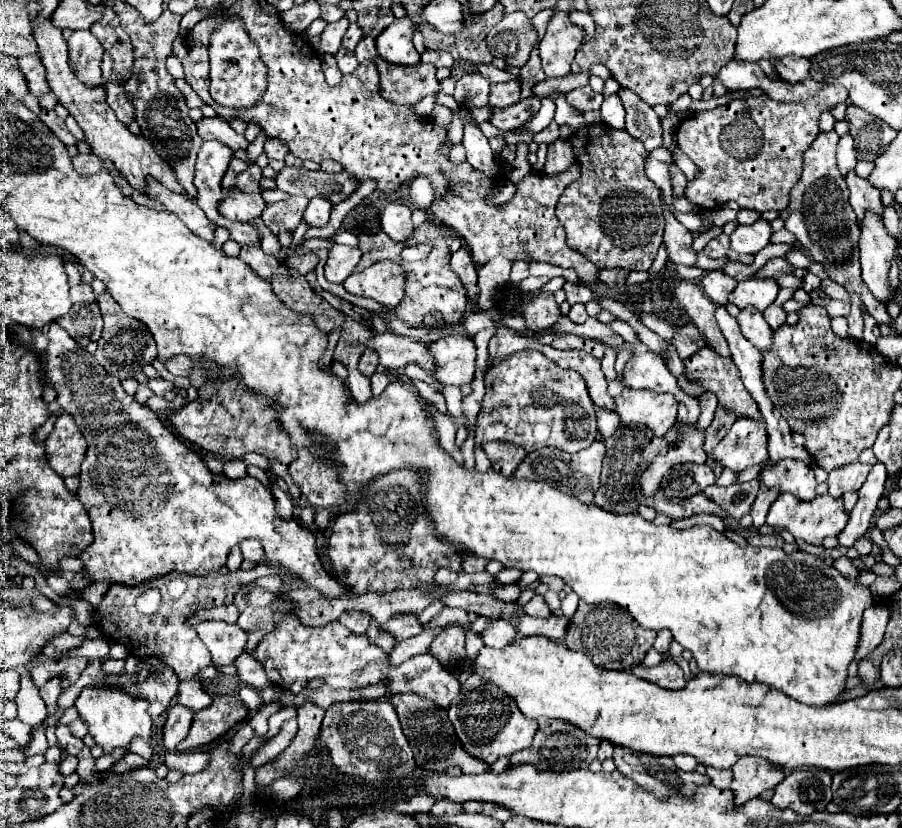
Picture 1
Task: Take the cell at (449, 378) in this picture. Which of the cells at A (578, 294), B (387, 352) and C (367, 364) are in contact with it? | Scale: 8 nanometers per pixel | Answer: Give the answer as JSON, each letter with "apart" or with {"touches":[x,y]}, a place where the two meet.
{"A":"apart","B":{"touches":[433,360]},"C":"apart"}

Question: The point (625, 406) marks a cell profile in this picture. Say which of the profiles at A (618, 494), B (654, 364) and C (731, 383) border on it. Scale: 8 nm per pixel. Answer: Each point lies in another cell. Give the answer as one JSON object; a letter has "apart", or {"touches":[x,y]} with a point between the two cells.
{"A":{"touches":[644,427]},"B":{"touches":[652,391]},"C":"apart"}

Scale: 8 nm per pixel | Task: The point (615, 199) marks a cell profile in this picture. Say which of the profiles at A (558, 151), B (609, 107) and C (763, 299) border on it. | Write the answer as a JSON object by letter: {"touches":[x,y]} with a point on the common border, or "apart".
{"A":{"touches":[572,149]},"B":{"touches":[613,126]},"C":"apart"}

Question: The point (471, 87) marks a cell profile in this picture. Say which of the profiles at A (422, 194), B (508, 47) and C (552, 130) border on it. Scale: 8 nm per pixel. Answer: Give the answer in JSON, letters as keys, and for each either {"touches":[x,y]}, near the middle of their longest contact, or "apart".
{"A":"apart","B":"apart","C":"apart"}

